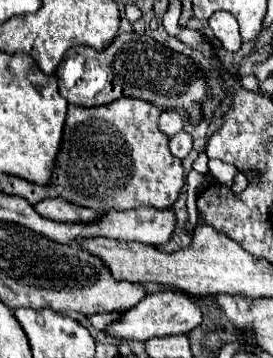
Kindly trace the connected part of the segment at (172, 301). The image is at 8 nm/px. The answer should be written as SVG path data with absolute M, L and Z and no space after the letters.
M162 290L162 292L148 294L140 304L122 312L122 320L108 326L106 332L114 338L130 342L130 340L148 340L154 336L170 336L170 334L190 332L196 326L200 326L202 322L204 322L204 312L202 312L200 304L192 300L192 296L188 296L184 292Z

